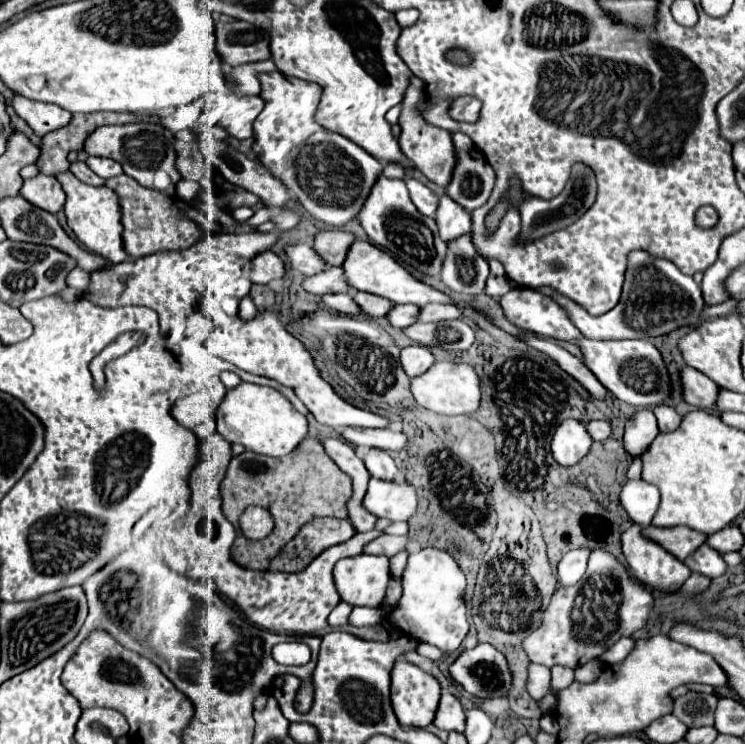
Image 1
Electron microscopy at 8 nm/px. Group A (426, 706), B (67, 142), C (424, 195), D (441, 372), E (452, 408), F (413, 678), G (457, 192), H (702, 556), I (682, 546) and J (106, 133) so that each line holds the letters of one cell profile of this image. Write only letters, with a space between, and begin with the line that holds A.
A F
B
C
D E
G
H
I
J

